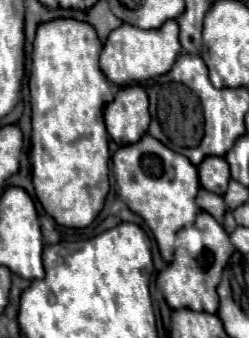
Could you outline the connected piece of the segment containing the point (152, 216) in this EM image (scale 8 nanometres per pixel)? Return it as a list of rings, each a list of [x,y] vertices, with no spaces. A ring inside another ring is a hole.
[[[144,134],[136,144],[122,146],[112,156],[112,168],[116,174],[120,198],[128,204],[132,212],[144,218],[158,242],[162,258],[170,262],[174,254],[176,232],[182,226],[192,224],[198,214],[198,206],[194,202],[200,190],[196,166],[186,160],[186,156],[178,156],[170,148],[166,148],[160,140],[154,140],[150,134]]]

